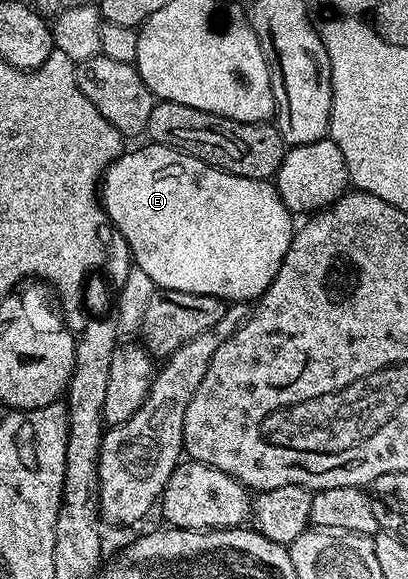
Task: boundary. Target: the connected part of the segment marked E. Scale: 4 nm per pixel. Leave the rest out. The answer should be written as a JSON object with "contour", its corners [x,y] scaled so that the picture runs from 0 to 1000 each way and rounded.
{"contour":[[[358,250],[341,261],[341,268],[294,266],[279,282],[262,287],[257,307],[248,316],[248,349],[270,390],[282,390],[301,404],[311,427],[321,432],[328,459],[343,461],[373,480],[382,497],[404,503],[461,503],[485,509],[532,513],[549,520],[625,520],[654,499],[657,489],[669,485],[674,465],[689,458],[694,435],[708,430],[718,404],[718,373],[701,363],[672,321],[650,309],[591,309],[564,302],[559,295],[520,292],[510,282],[490,282],[468,268],[451,268],[422,254]]]}

